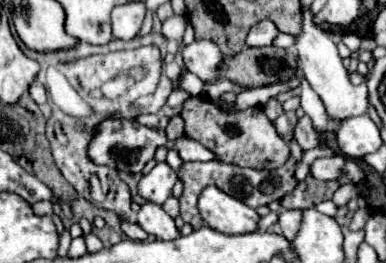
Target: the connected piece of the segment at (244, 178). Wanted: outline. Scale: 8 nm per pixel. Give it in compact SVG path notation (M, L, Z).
M296 139L288 141L288 147L290 147L290 159L278 167L278 169L244 169L244 167L238 167L238 165L228 165L228 163L222 163L222 161L208 161L208 163L200 163L200 161L190 161L190 163L184 163L178 171L178 177L182 179L184 183L184 193L180 197L180 215L186 223L190 223L194 229L202 227L204 221L202 217L198 215L198 207L196 207L196 201L198 201L198 195L202 193L204 187L208 185L216 185L218 189L226 191L228 195L240 199L242 203L246 203L248 207L256 209L260 205L268 205L276 199L282 199L286 193L290 193L294 187L296 187L296 177L294 177L294 171L302 159L302 149L298 145Z

